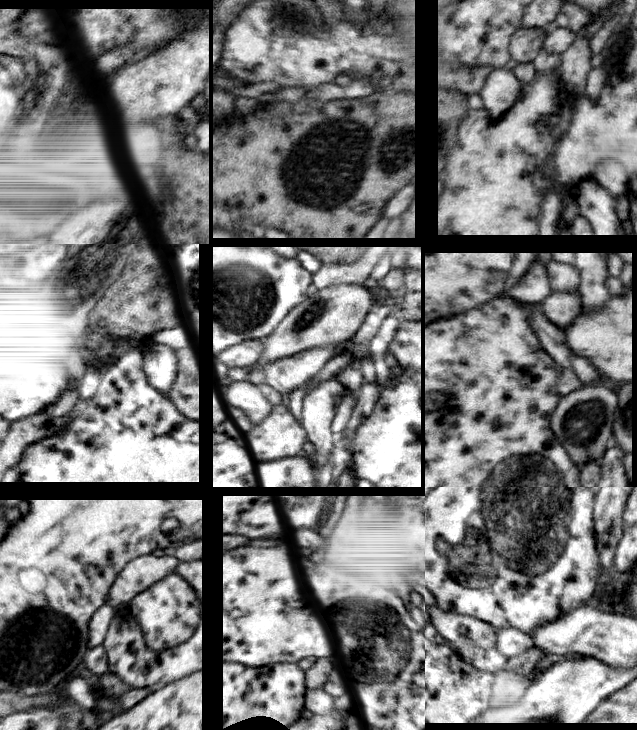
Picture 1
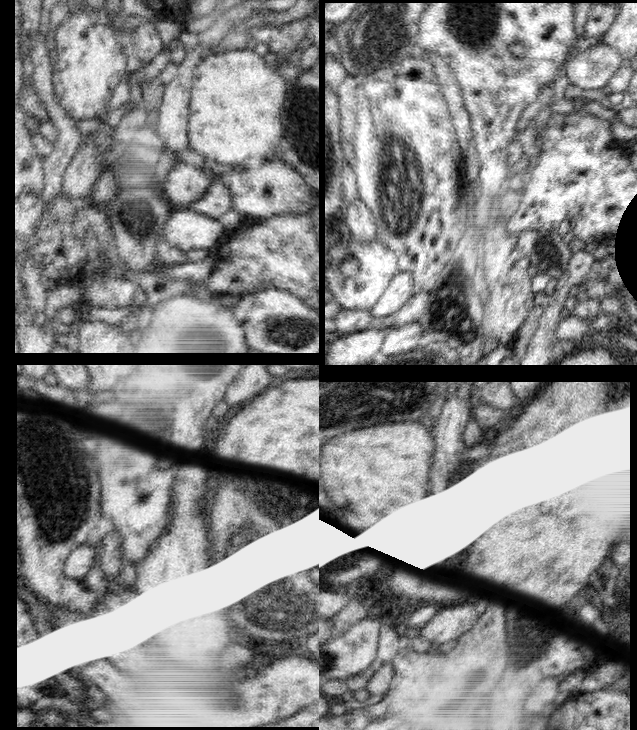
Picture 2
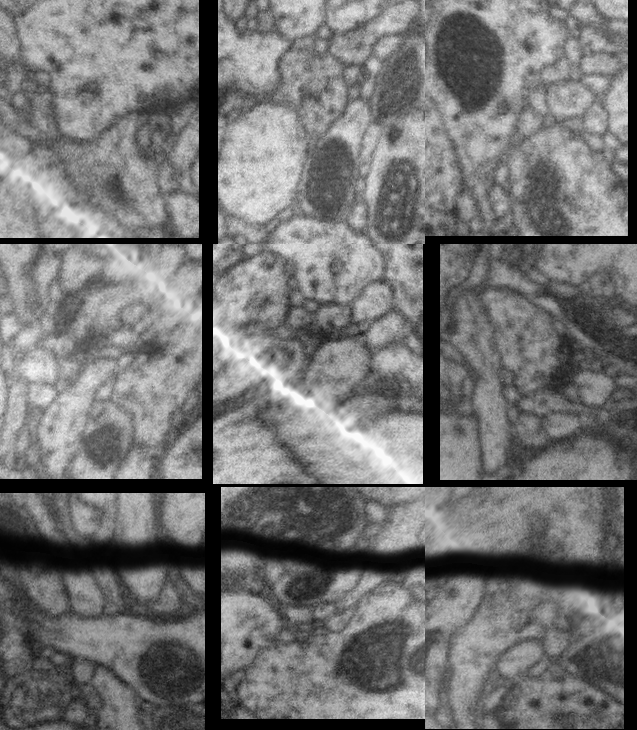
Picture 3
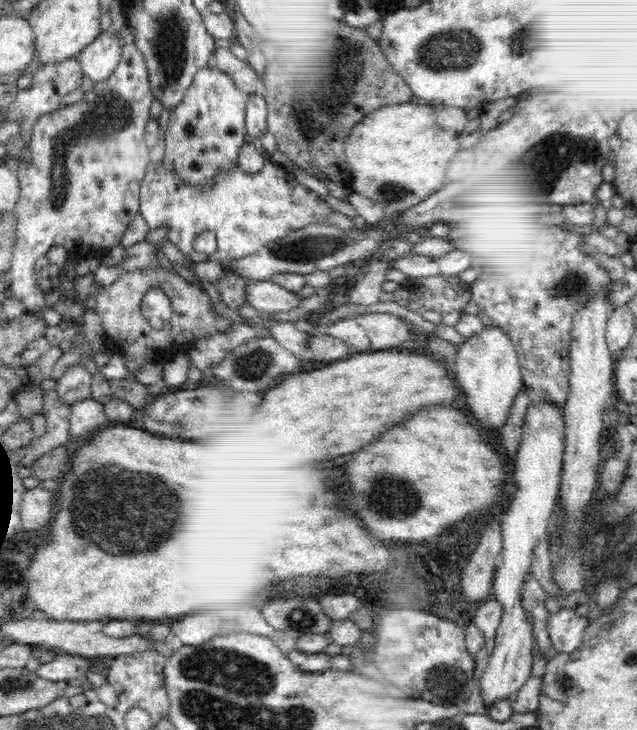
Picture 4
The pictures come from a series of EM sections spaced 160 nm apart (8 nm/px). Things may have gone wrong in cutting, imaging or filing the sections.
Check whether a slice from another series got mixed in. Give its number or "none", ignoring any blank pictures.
1

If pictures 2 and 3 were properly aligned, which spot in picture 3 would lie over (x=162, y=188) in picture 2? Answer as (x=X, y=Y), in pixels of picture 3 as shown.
(x=170, y=229)

